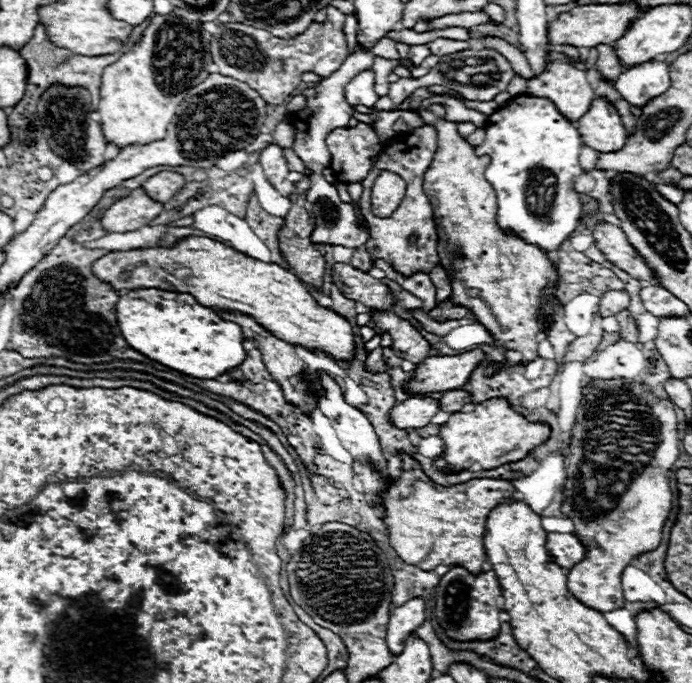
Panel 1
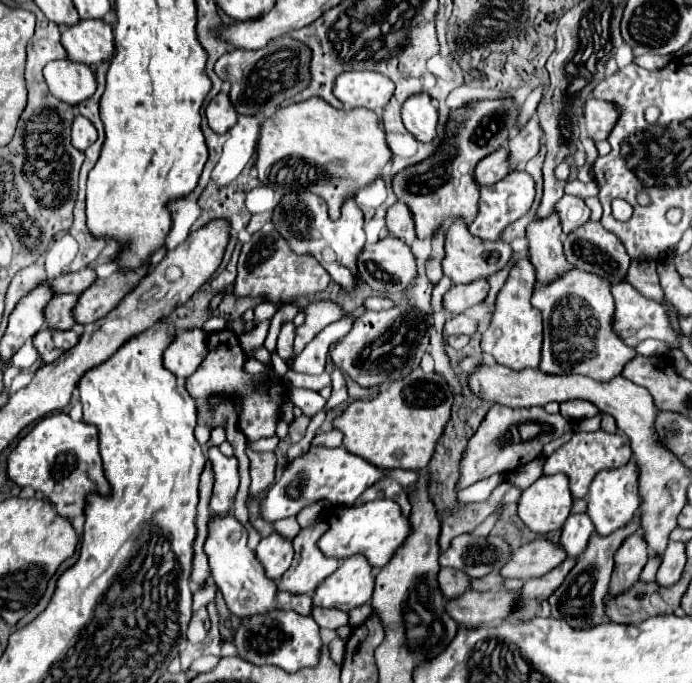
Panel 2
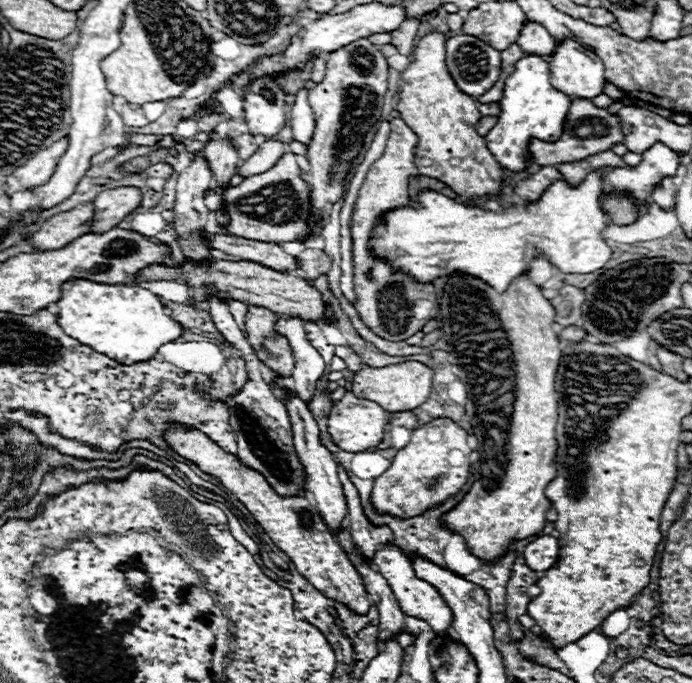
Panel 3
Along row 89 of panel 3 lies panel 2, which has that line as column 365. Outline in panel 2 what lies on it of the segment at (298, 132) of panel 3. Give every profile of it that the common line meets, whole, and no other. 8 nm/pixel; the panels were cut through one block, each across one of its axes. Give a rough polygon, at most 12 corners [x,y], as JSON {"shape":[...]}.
{"shape":[[372,296],[364,302],[368,310],[388,310],[394,302],[386,296]]}

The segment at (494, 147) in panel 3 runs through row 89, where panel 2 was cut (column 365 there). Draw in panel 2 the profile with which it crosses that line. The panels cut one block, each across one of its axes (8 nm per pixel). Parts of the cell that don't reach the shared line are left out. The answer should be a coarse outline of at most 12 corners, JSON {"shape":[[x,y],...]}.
{"shape":[[394,500],[330,508],[326,556],[386,566],[412,532]]}

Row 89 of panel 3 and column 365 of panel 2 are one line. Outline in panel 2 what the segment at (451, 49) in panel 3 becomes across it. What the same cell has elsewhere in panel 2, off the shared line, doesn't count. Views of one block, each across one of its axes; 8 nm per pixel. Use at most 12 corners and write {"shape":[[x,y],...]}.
{"shape":[[310,444],[262,502],[266,520],[312,502],[352,506],[390,470]]}

